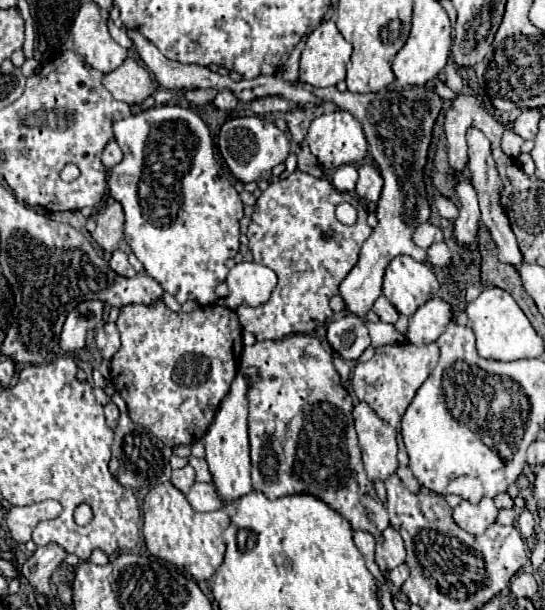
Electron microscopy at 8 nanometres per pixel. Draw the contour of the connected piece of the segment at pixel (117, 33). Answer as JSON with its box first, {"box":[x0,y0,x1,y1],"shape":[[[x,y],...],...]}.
{"box":[106,18,132,48],"shape":[[[110,18],[106,20],[106,26],[108,26],[108,30],[110,30],[110,36],[112,36],[120,46],[124,46],[124,48],[132,48],[132,42],[130,42],[130,38],[126,36],[126,32],[124,32],[122,28],[118,28]]]}

